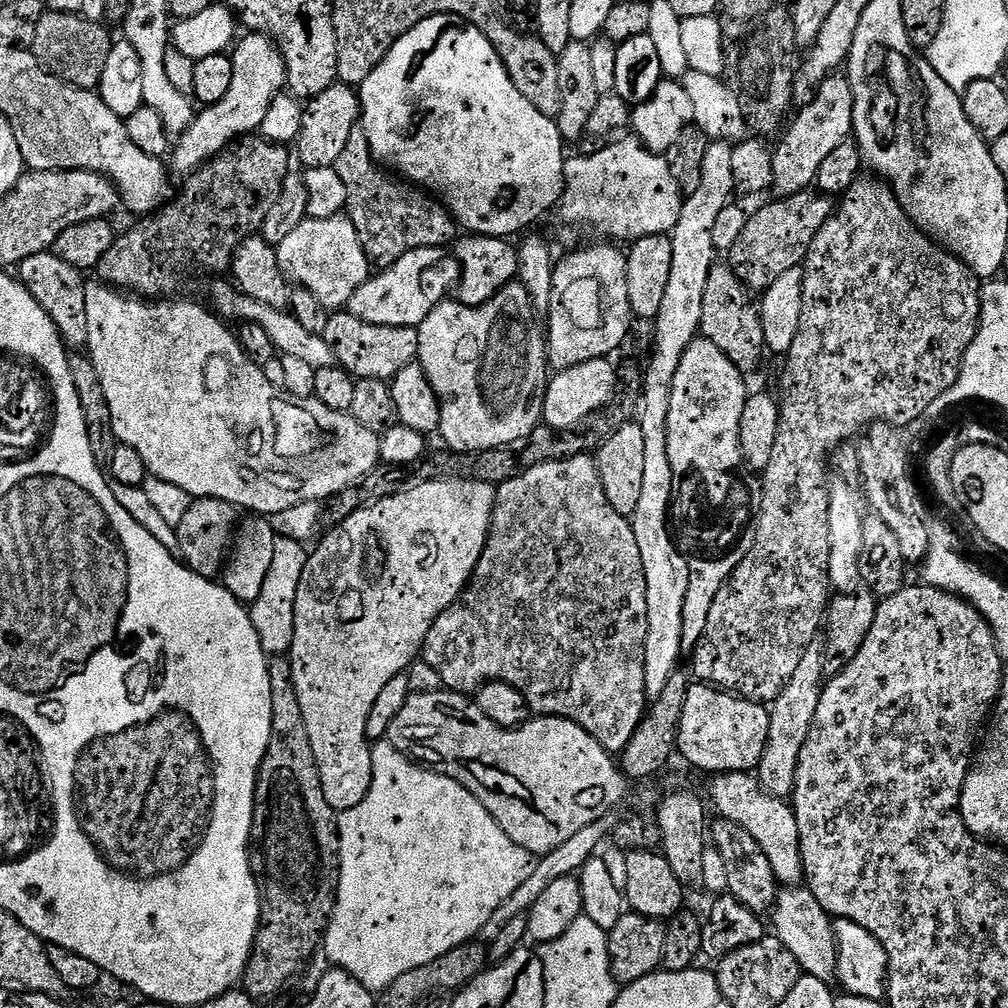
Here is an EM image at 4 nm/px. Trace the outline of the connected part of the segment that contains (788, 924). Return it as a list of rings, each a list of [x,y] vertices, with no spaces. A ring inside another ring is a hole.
[[[784,886],[777,891],[776,906],[770,913],[770,919],[776,929],[776,939],[794,954],[801,973],[829,982],[837,979],[836,975],[836,930],[833,917],[814,898],[807,886]]]

